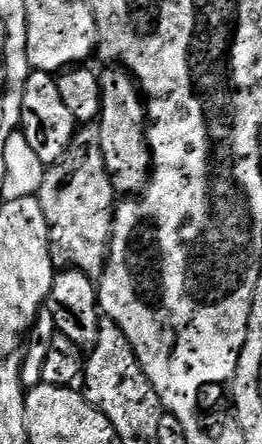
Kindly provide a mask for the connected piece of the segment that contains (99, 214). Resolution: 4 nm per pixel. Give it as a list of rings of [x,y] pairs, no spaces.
[[[85,124],[73,135],[73,144],[69,153],[60,163],[46,169],[41,190],[35,196],[47,216],[49,225],[49,244],[53,253],[62,263],[68,264],[74,270],[81,270],[94,280],[100,279],[105,273],[105,263],[109,260],[109,242],[113,238],[113,216],[119,202],[119,195],[113,189],[107,176],[107,164],[103,160],[103,148],[99,140],[99,125]]]

